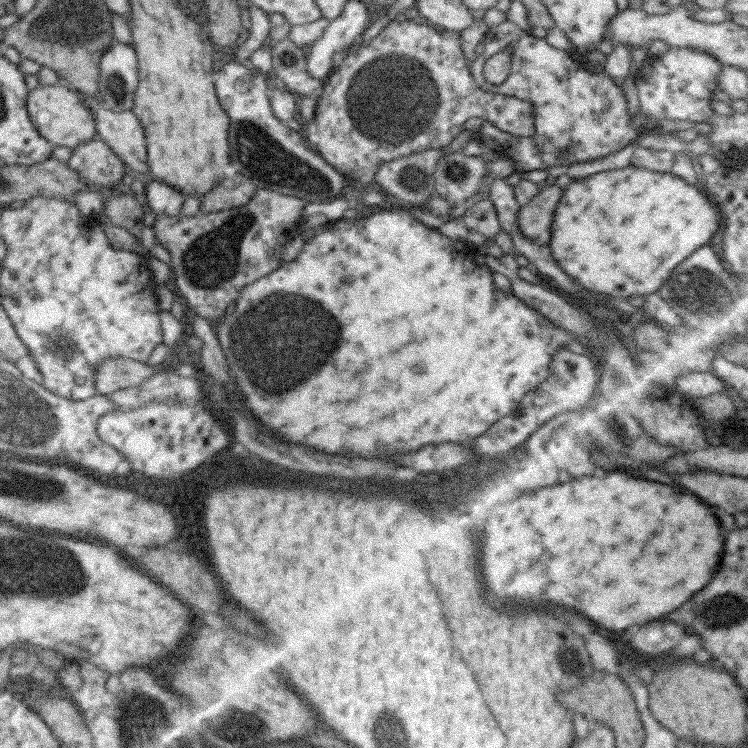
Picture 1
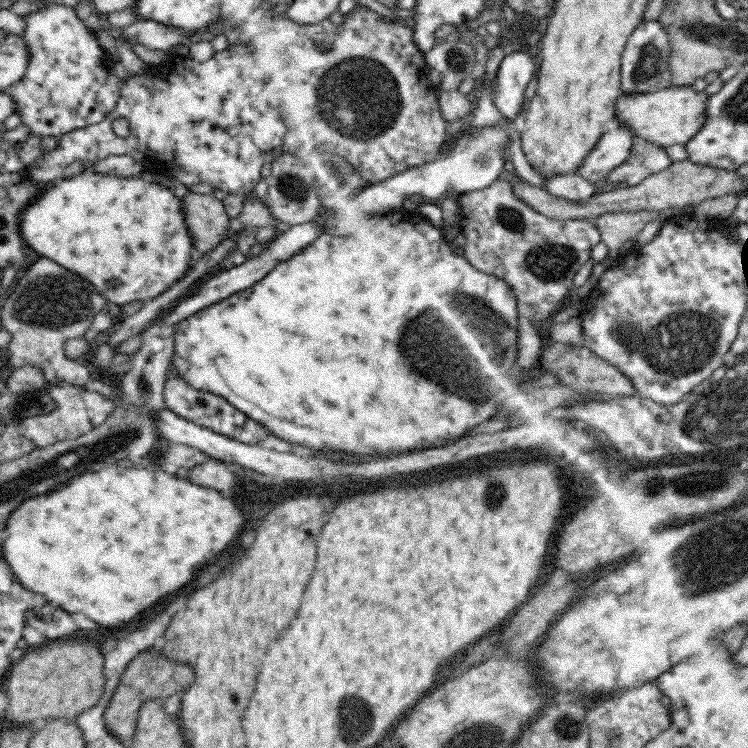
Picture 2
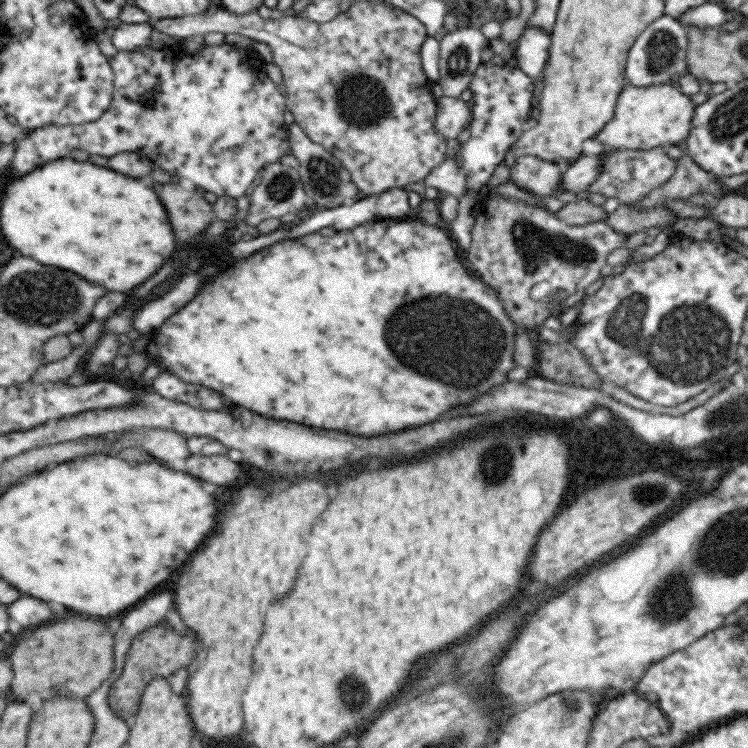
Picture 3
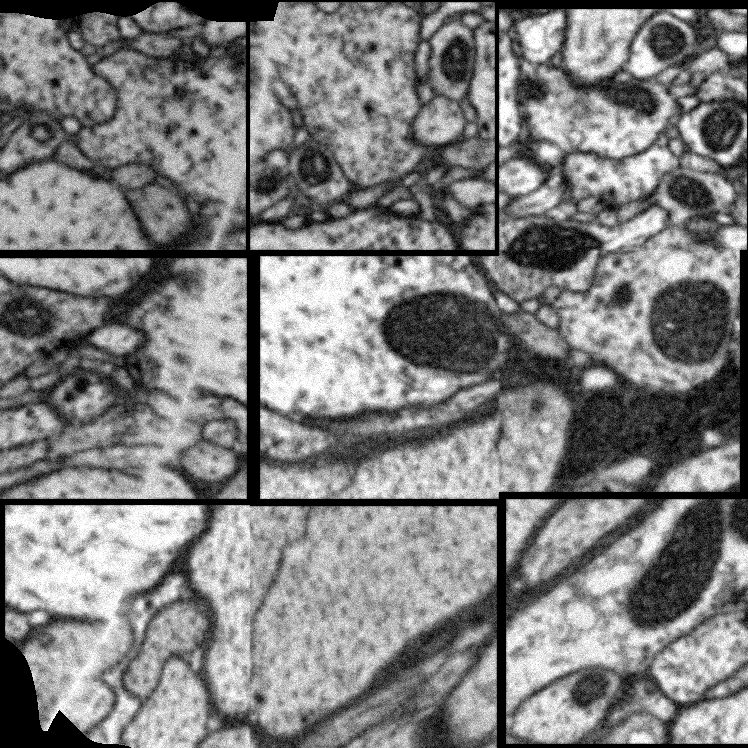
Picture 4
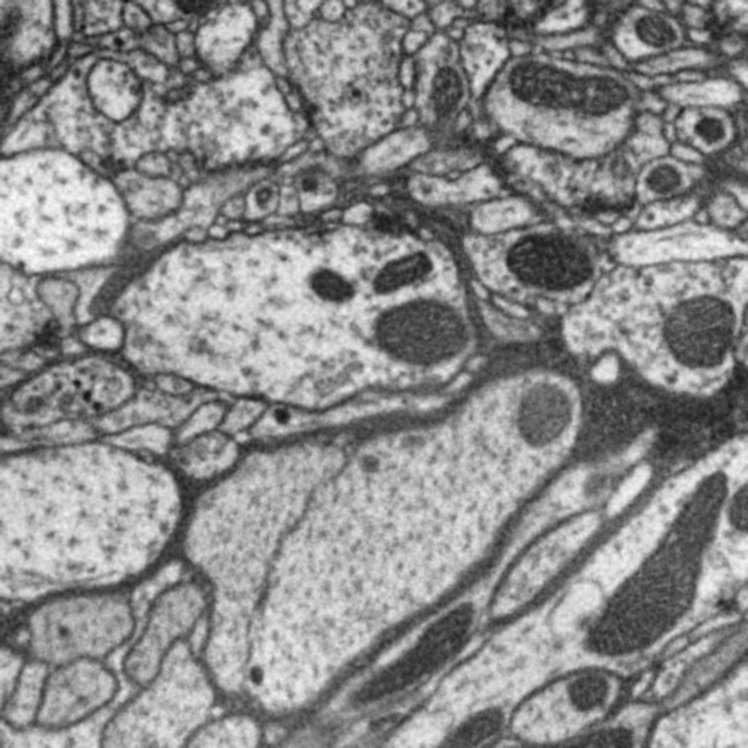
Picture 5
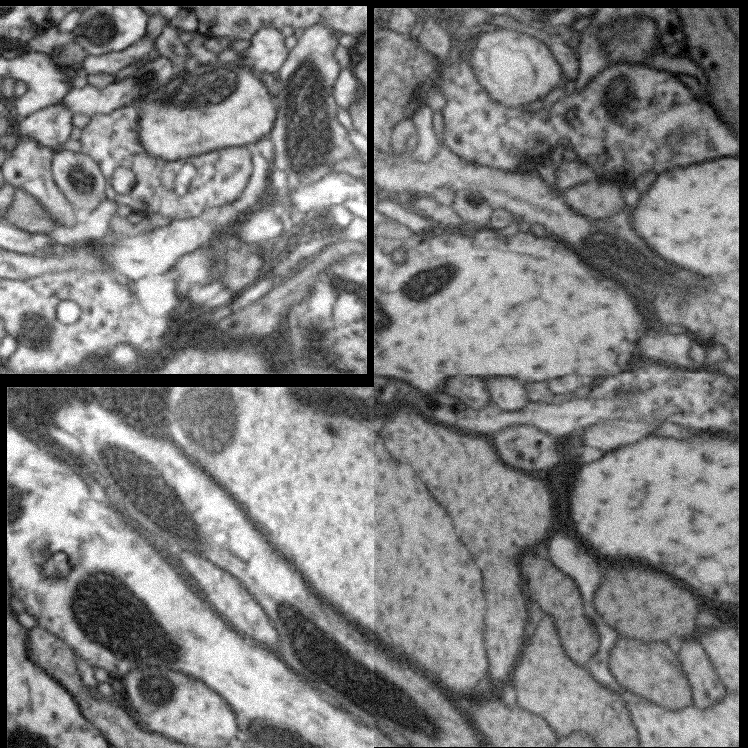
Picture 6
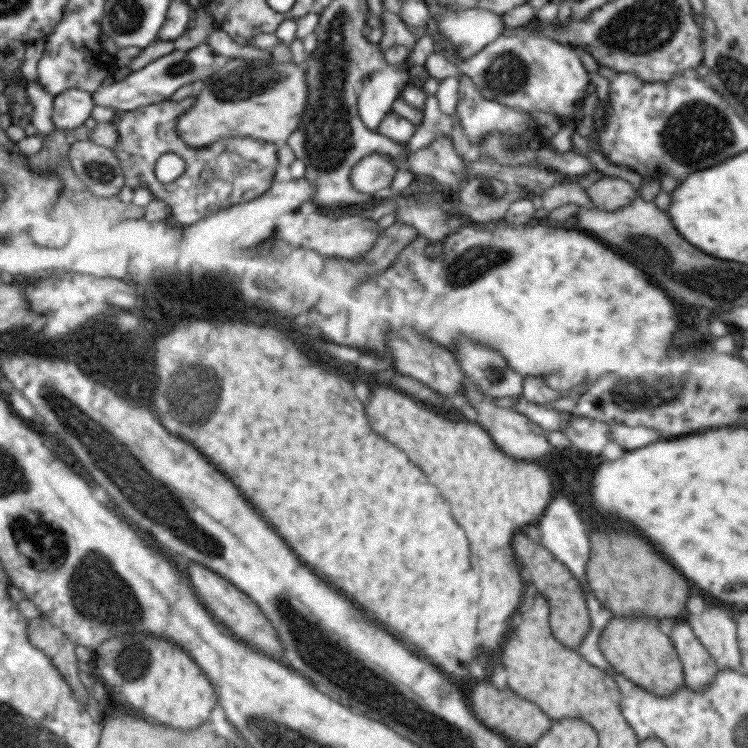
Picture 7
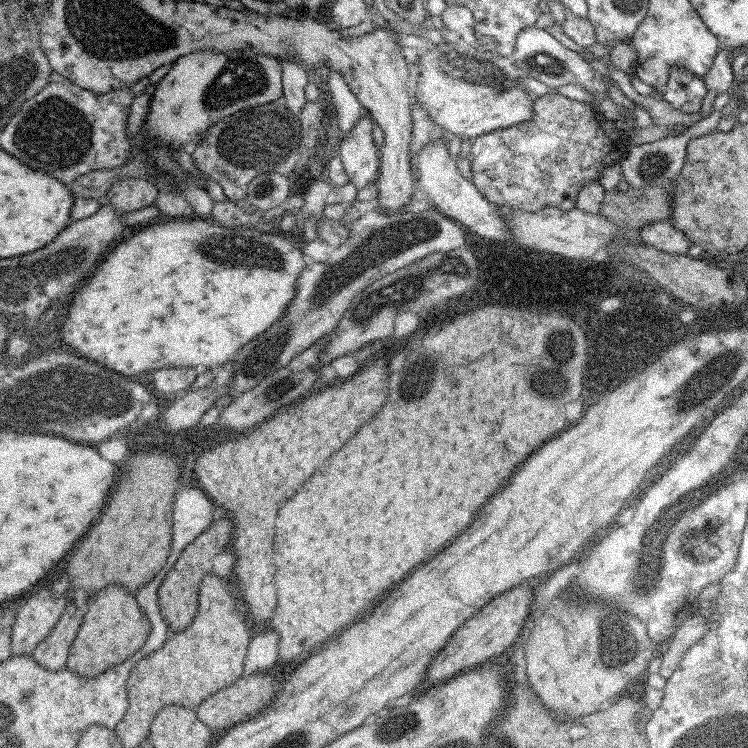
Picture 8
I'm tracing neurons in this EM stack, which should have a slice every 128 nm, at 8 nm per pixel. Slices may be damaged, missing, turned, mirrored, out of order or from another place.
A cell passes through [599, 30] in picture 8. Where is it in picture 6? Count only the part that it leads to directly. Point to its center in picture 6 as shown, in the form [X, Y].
[111, 26]

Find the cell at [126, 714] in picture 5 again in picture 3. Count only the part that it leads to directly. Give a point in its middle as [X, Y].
[159, 745]

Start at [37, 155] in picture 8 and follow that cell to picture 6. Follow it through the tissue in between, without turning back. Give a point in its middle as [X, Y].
[663, 127]

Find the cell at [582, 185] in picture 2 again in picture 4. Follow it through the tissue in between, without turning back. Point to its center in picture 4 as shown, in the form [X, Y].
[519, 177]

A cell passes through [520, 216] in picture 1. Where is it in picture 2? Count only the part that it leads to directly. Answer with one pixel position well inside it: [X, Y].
[206, 219]

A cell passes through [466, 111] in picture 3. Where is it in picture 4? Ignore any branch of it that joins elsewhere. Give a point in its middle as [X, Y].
[441, 124]

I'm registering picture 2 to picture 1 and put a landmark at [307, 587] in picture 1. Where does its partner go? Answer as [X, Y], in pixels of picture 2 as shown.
[450, 597]

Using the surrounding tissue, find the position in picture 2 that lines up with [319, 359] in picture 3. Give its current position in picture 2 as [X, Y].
[322, 364]

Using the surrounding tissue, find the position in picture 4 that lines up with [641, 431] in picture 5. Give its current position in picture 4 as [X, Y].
[635, 416]

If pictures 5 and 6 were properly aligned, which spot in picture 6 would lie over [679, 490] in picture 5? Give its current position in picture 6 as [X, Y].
[74, 502]

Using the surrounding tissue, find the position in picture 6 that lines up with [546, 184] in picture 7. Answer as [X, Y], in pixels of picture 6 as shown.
[530, 191]

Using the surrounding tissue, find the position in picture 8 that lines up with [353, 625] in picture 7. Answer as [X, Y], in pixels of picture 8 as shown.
[387, 626]

